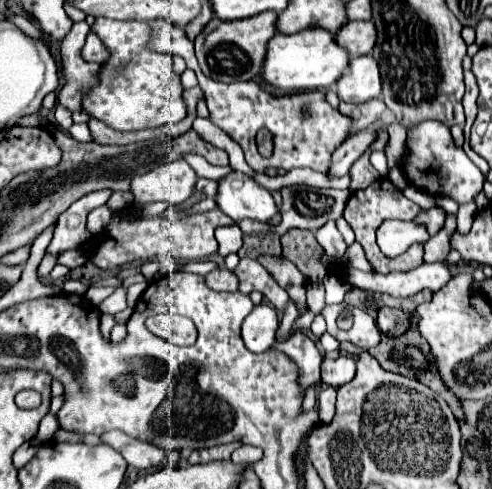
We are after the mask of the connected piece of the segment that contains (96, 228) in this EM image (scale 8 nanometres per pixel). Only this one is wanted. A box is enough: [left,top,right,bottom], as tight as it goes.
[88,205,112,235]

